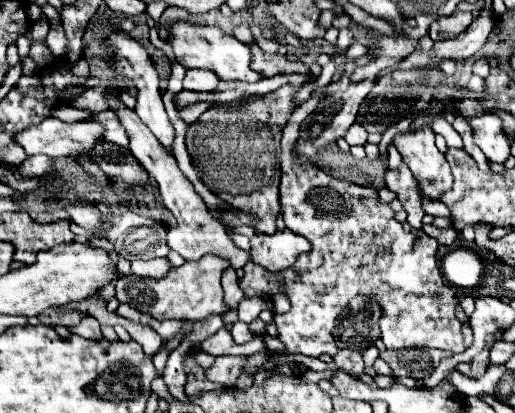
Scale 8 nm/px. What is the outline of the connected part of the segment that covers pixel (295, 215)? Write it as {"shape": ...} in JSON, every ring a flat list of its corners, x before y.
{"shape":[[307,100,301,104,299,110,293,112,287,128,283,130,281,140,281,214,285,226,299,236,305,236,311,242,311,250,303,252,297,262,283,270,283,272,267,272,265,268,249,262,245,276,239,280,239,288,245,292,245,298,269,298,283,294,291,302,291,310,283,316,277,316,277,330,279,340,285,344,289,354,303,354,303,356,321,356,329,354,335,356,339,348,333,338,333,330,337,320,349,308,349,302,357,296,375,302,381,308,381,340,387,350,403,350,411,348,445,348,453,352,463,352,463,332,461,322,455,316,459,306,457,292,443,282,443,274,439,270,439,242,427,236,423,230,415,230,409,222,395,220,395,212,389,204,383,204,377,196,375,188,357,186,347,180,333,178,313,164,303,164,303,160,295,160,291,156,291,142,297,140,299,124,307,118,309,112,315,110,319,100]]}

